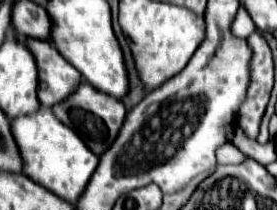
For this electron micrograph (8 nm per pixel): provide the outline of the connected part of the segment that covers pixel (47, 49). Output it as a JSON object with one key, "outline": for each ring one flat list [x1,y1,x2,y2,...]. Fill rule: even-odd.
{"outline":[[31,38,25,40,31,52,35,52,39,64,39,102,43,100,43,106,53,108,57,102,67,100,81,86,83,76,61,56,53,44]]}

